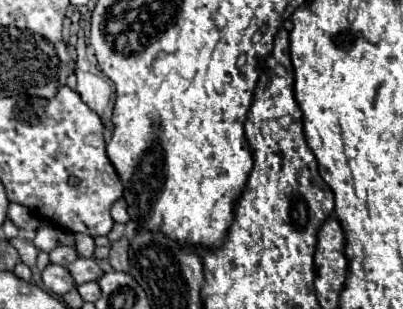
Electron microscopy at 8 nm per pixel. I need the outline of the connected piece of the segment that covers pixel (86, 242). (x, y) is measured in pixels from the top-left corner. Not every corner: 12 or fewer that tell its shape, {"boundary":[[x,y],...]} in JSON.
{"boundary":[[74,233],[82,257],[94,257],[94,237]]}

